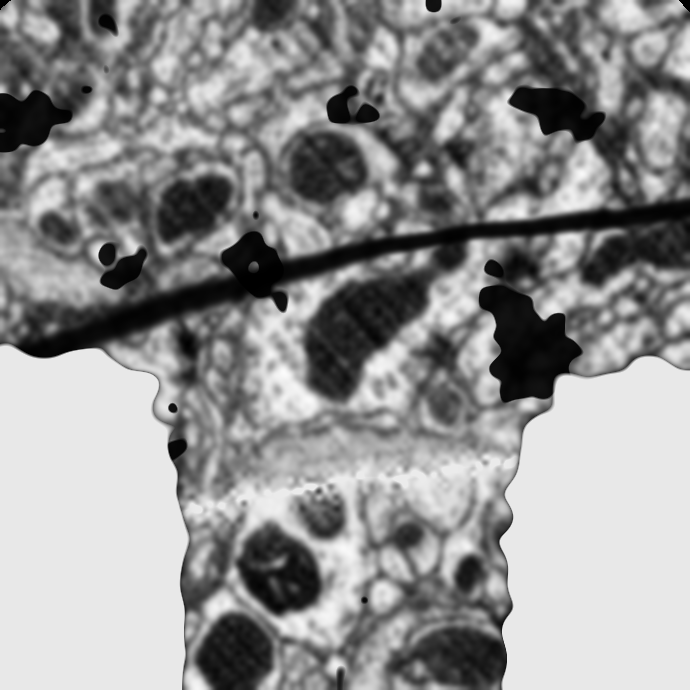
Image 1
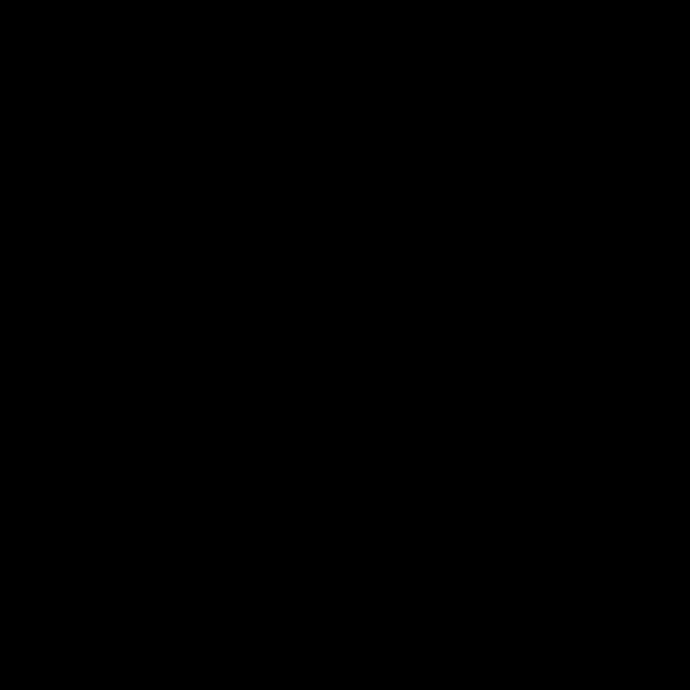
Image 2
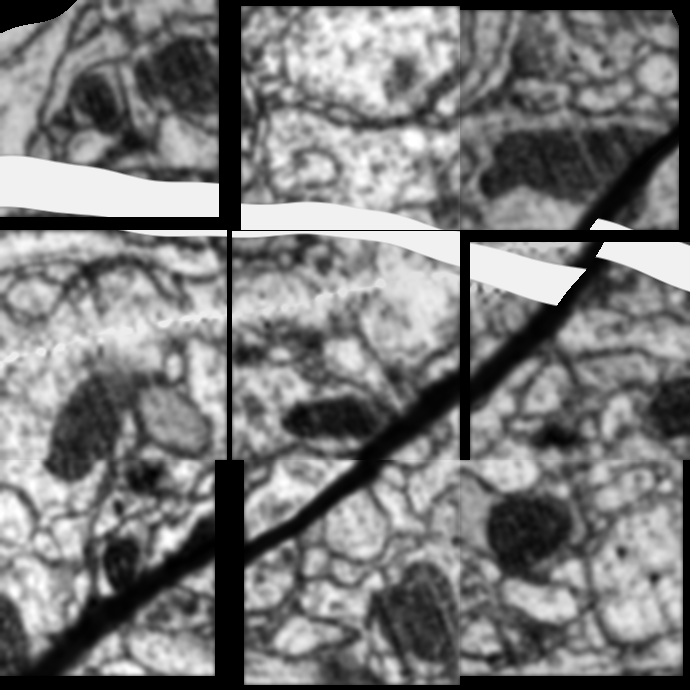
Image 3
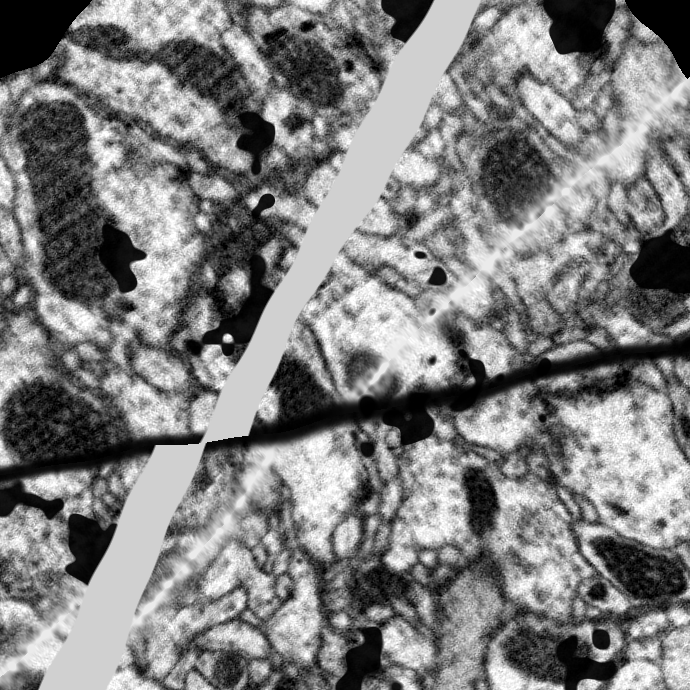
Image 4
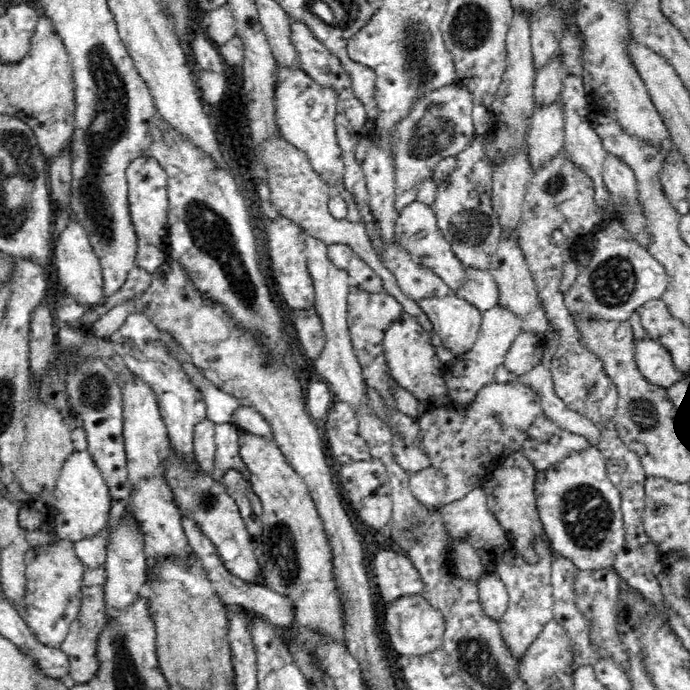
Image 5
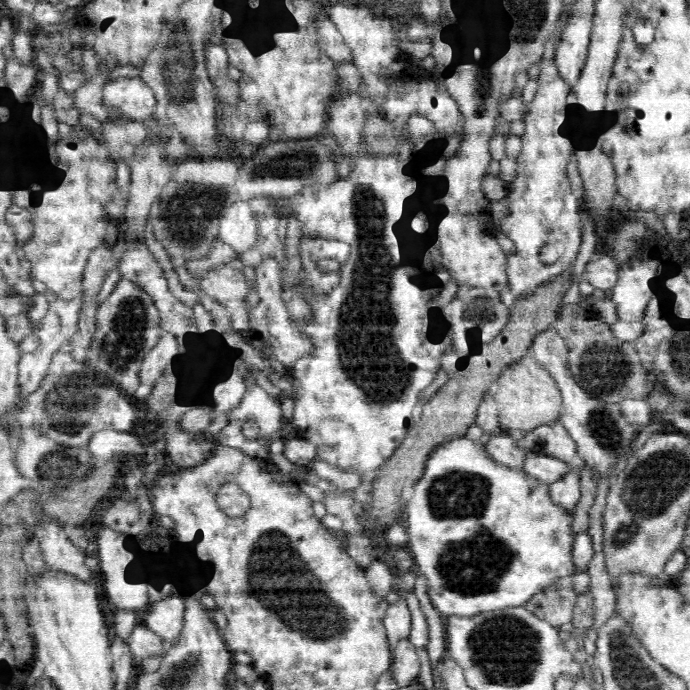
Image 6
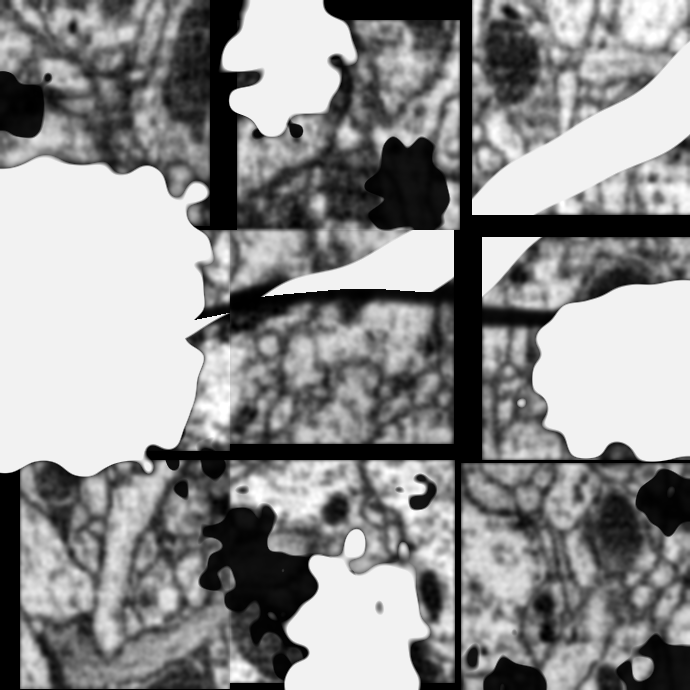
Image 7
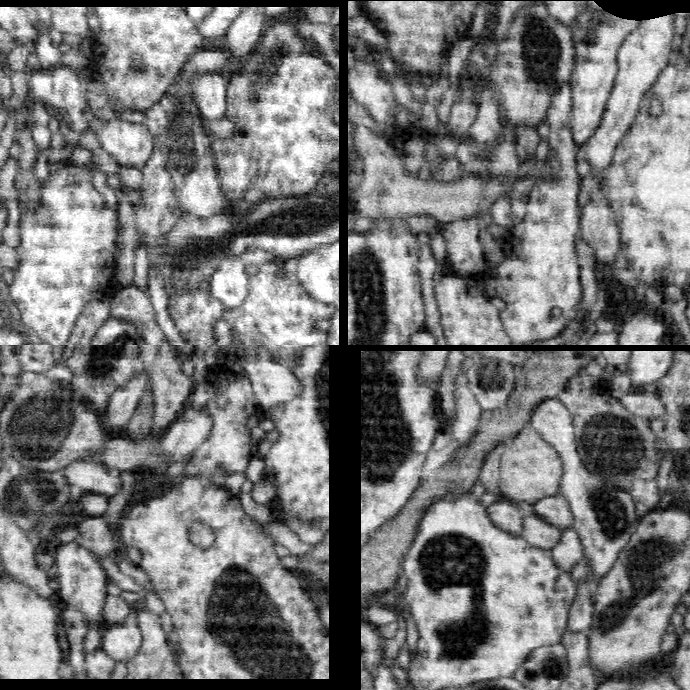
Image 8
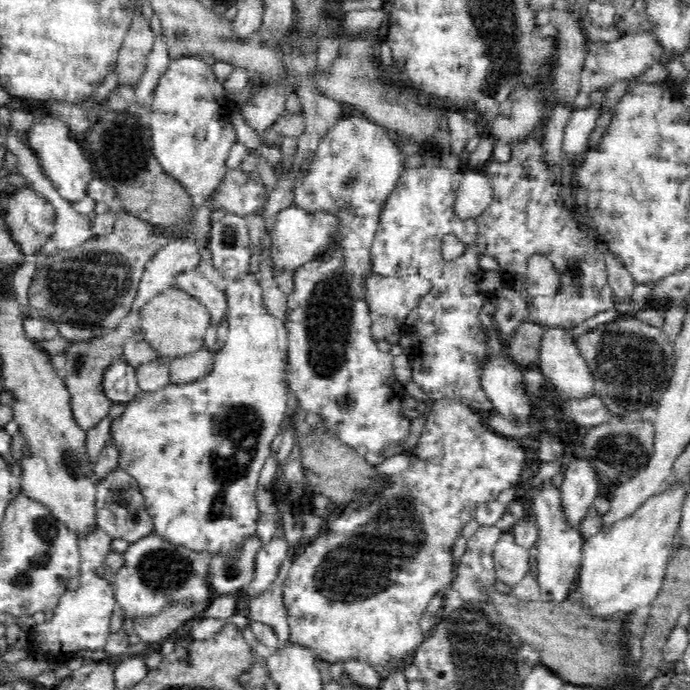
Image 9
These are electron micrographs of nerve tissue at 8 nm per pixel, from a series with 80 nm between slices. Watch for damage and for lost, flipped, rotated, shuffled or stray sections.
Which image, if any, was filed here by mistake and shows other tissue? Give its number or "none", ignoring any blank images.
5

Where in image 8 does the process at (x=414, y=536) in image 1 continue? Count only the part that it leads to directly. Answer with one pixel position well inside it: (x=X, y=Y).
(x=556, y=509)

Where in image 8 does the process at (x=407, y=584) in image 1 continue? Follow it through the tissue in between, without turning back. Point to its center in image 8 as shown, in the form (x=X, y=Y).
(x=540, y=534)

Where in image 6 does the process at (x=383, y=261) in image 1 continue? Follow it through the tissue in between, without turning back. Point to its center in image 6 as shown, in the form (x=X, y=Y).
(x=312, y=252)

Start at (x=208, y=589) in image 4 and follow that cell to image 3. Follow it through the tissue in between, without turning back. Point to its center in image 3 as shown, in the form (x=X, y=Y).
(x=182, y=146)

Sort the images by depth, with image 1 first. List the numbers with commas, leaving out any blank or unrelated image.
1, 6, 8, 9, 3, 7, 4

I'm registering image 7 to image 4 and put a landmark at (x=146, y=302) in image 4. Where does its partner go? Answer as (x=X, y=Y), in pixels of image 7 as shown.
(x=241, y=168)

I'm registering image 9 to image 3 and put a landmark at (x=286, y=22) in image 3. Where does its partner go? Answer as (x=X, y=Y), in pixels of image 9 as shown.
(x=689, y=268)

